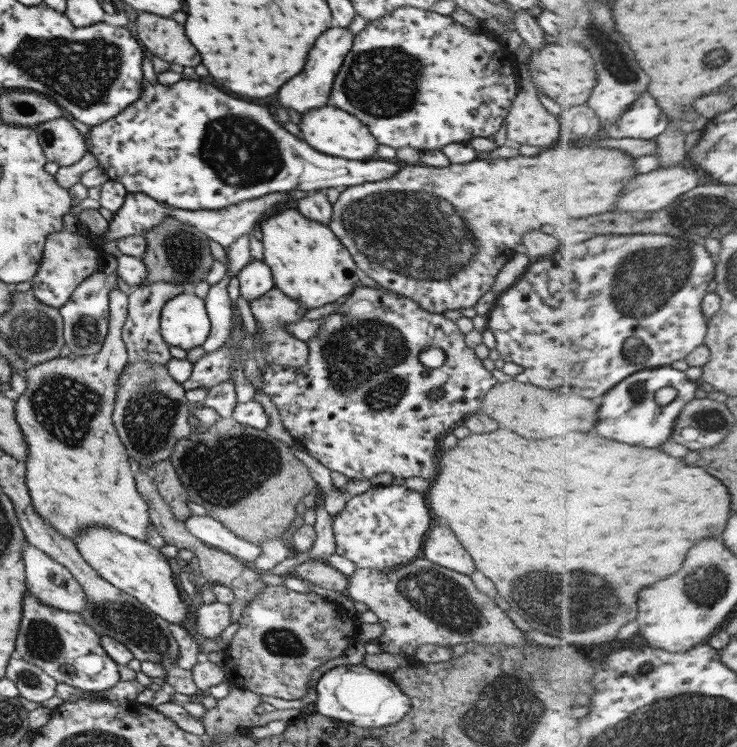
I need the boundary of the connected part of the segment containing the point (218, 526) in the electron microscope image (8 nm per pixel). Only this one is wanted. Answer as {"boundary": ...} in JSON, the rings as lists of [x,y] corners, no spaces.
{"boundary":[[[190,515],[185,520],[186,528],[208,547],[222,549],[236,558],[243,558],[249,564],[261,553],[261,547],[244,538],[238,538],[229,528],[210,515]]]}

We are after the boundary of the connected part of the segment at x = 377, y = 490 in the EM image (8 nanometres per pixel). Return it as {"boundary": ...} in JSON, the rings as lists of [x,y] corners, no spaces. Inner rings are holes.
{"boundary":[[[393,484],[372,487],[363,494],[351,496],[346,506],[333,516],[335,553],[354,562],[357,569],[394,569],[421,556],[425,537],[434,522],[426,493]]]}

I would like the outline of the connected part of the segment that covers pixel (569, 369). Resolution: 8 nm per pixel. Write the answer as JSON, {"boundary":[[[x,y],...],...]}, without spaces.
{"boundary":[[[628,234],[628,236],[586,237],[579,243],[571,240],[567,246],[549,256],[532,262],[518,280],[499,297],[488,312],[487,328],[494,333],[495,349],[504,363],[512,362],[524,370],[513,379],[522,384],[532,384],[556,392],[582,392],[582,396],[595,399],[608,394],[616,384],[644,370],[671,366],[678,360],[687,360],[694,350],[707,344],[710,318],[705,315],[705,298],[709,294],[710,282],[716,278],[716,260],[706,247],[698,242],[668,234]]]}

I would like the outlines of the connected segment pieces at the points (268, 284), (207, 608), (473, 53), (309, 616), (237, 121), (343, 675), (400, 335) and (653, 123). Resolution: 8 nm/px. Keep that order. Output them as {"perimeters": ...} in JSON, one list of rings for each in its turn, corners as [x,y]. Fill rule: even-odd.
{"perimeters":[[[[263,260],[250,261],[236,276],[240,294],[248,301],[266,294],[274,287],[274,277],[270,267]]],[[[215,601],[201,604],[194,615],[194,630],[206,638],[216,639],[228,626],[230,621],[230,605]]],[[[400,7],[376,20],[370,21],[353,40],[352,48],[346,55],[338,74],[334,79],[334,88],[330,94],[330,100],[334,106],[354,114],[362,124],[370,128],[370,132],[376,136],[380,144],[392,146],[392,148],[402,148],[412,146],[425,150],[442,150],[443,146],[454,142],[470,142],[476,137],[489,138],[505,122],[509,108],[519,91],[519,77],[517,76],[518,62],[514,59],[515,53],[512,52],[500,40],[494,41],[483,33],[474,33],[464,25],[454,21],[450,16],[438,14],[432,10],[422,10],[414,7]]],[[[266,585],[246,605],[238,622],[240,626],[226,649],[224,671],[227,682],[234,687],[282,700],[298,700],[305,696],[309,691],[306,685],[310,674],[324,662],[342,656],[361,624],[357,614],[351,615],[339,603],[329,601],[317,590],[316,593],[301,593],[284,585]]],[[[187,77],[171,85],[162,85],[144,79],[142,92],[130,106],[89,128],[87,150],[95,156],[109,180],[122,183],[128,193],[143,192],[158,202],[184,210],[218,210],[271,192],[358,186],[391,177],[402,167],[402,164],[374,158],[366,162],[326,156],[280,124],[264,106],[232,98],[230,94],[224,96],[222,90],[206,81]]],[[[364,664],[342,665],[323,673],[316,682],[314,712],[330,720],[358,728],[380,728],[396,724],[411,709],[410,697],[386,674]]],[[[360,281],[355,285],[346,300],[334,313],[324,316],[326,323],[320,329],[316,337],[306,342],[308,346],[308,363],[298,368],[284,367],[282,365],[270,365],[261,375],[262,392],[265,392],[271,401],[280,411],[283,425],[291,433],[292,438],[304,446],[310,455],[317,458],[326,468],[344,474],[351,481],[370,481],[373,476],[378,474],[390,474],[398,478],[418,477],[433,480],[438,475],[437,456],[441,450],[440,440],[446,432],[451,432],[456,428],[455,424],[462,422],[465,416],[477,413],[483,409],[484,397],[498,382],[483,366],[483,361],[475,356],[475,350],[468,348],[465,344],[465,335],[458,329],[454,320],[450,320],[442,314],[434,314],[418,306],[417,302],[410,300],[408,297],[394,297],[380,289],[374,289],[363,285]],[[435,347],[444,351],[446,359],[440,368],[426,368],[420,363],[419,356],[424,351]],[[436,388],[442,388],[445,395],[440,399],[432,399],[429,392]]],[[[644,94],[621,116],[617,123],[604,128],[603,137],[651,140],[664,135],[672,118],[662,108],[657,97]]]]}

